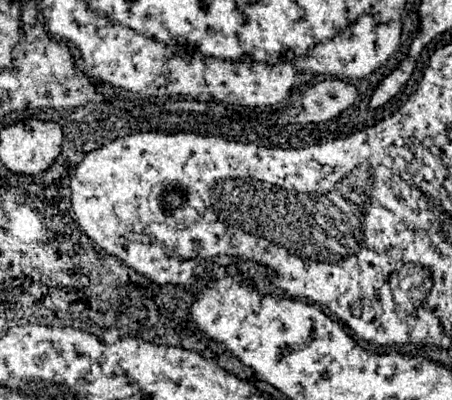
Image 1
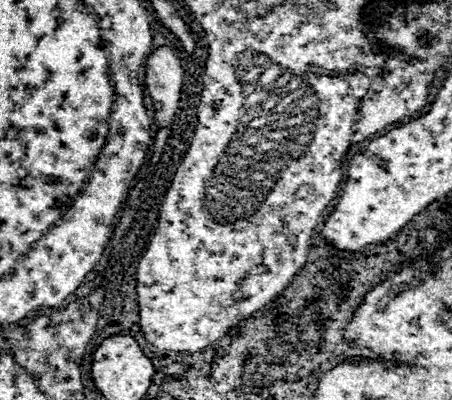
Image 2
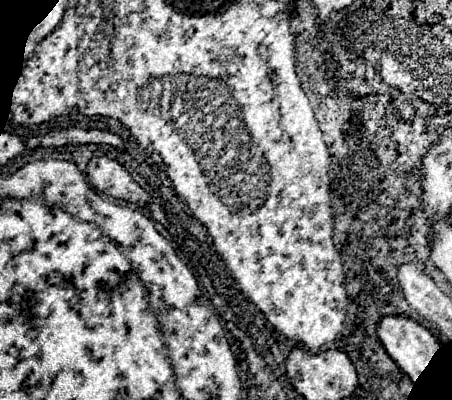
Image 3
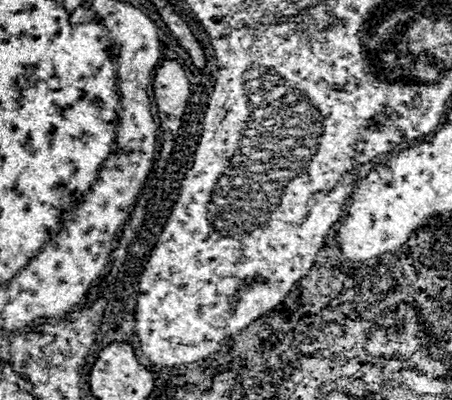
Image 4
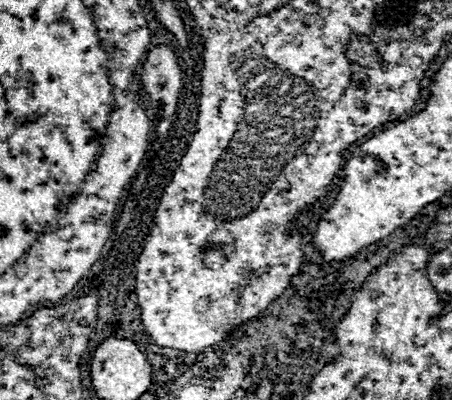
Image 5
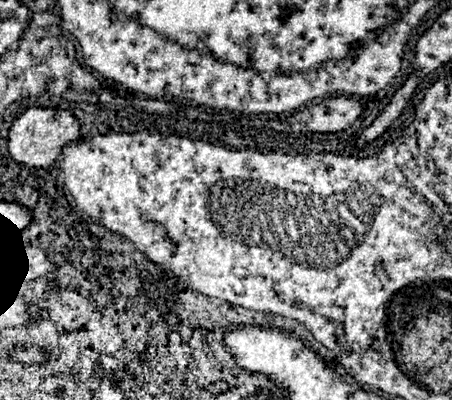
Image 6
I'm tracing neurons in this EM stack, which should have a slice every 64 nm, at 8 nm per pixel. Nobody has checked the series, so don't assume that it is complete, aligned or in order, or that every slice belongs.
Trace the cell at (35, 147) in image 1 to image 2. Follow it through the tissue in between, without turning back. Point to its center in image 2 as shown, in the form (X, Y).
(122, 374)

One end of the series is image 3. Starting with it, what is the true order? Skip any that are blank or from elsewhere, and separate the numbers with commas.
3, 6, 4, 2, 5, 1

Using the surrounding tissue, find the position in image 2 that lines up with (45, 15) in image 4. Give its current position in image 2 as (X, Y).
(37, 7)

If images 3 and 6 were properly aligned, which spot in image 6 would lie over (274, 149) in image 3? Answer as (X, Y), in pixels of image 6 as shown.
(243, 255)

